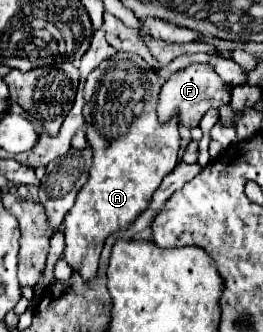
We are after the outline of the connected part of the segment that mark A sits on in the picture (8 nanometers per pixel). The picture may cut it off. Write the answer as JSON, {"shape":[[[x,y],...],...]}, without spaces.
{"shape":[[[136,55],[124,61],[114,57],[106,59],[88,75],[84,87],[84,119],[94,163],[86,185],[80,189],[74,207],[64,219],[64,259],[84,281],[96,277],[100,251],[106,239],[120,229],[128,229],[136,217],[148,209],[154,191],[178,163],[178,121],[172,119],[160,125],[156,117],[158,93],[158,73]]]}

